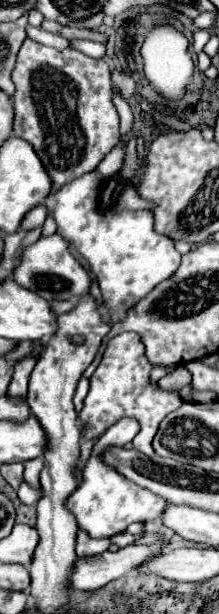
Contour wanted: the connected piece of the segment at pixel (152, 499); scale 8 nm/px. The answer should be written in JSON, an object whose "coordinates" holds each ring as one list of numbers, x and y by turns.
{"coordinates":[[131,418,117,420,95,444,93,454,83,470,83,478,79,488,71,492,71,498,67,498,67,510,77,518,77,526,87,532,91,538,111,538,113,534,125,532,131,522,151,522,157,520,165,508,165,502,161,496,155,496,153,492,147,492,145,488,139,488,139,484,127,480,119,472,115,472,107,462,103,460,103,452,107,452,109,446,123,446,131,442,139,432,139,422]]}

